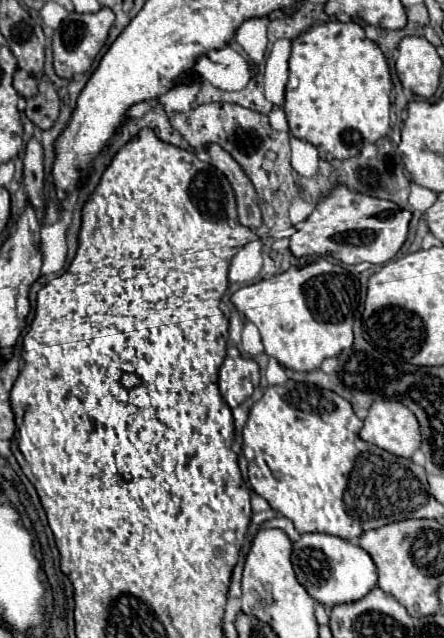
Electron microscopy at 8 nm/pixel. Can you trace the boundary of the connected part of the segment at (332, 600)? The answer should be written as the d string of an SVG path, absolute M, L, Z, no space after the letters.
M323 533L301 535L301 539L293 543L291 561L299 583L305 585L311 597L323 603L325 607L357 601L377 585L377 571L371 555L363 547L335 535L323 535Z

